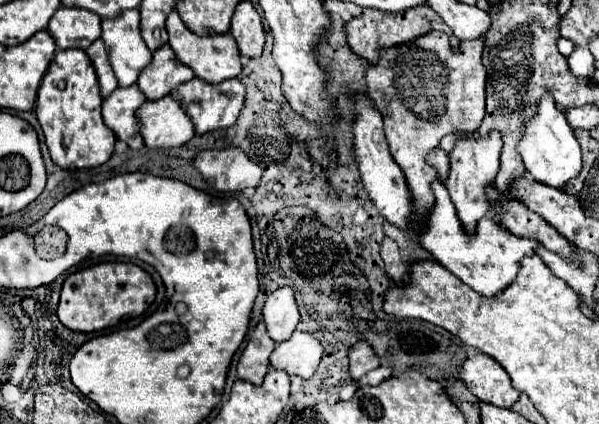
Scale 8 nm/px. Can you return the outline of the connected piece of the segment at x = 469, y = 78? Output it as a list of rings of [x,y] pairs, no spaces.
[[[428,32],[412,42],[382,48],[380,58],[376,64],[370,64],[366,70],[366,92],[370,100],[376,104],[376,108],[386,118],[384,132],[390,146],[390,154],[396,160],[396,164],[402,168],[408,186],[414,196],[414,216],[422,216],[432,206],[432,188],[430,182],[436,180],[436,170],[426,164],[426,154],[436,148],[442,140],[442,136],[452,132],[476,132],[484,114],[486,114],[486,80],[488,72],[482,64],[482,54],[486,48],[486,38],[466,40],[460,42],[458,52],[452,52],[450,38],[444,32]]]

